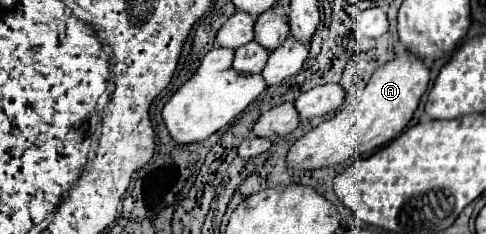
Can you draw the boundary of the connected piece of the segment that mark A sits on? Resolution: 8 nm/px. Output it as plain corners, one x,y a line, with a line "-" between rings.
397,51
395,59
377,67
371,81
367,83
363,95
337,111
331,119
323,121
301,139
293,143
287,153
285,167
297,171
313,171
319,167
331,167
343,163
359,153
371,153
389,141
393,141
411,121
421,95
425,93
429,83
429,69
419,57
411,53

